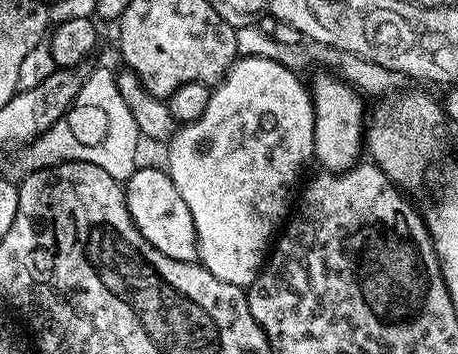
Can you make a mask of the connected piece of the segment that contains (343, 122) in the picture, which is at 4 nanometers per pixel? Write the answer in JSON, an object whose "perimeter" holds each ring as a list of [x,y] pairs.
{"perimeter":[[[330,72],[318,73],[314,83],[311,81],[308,86],[316,116],[314,158],[322,165],[319,167],[323,171],[349,170],[364,154],[364,123],[368,118],[368,106],[366,110],[363,95],[346,81]]]}

